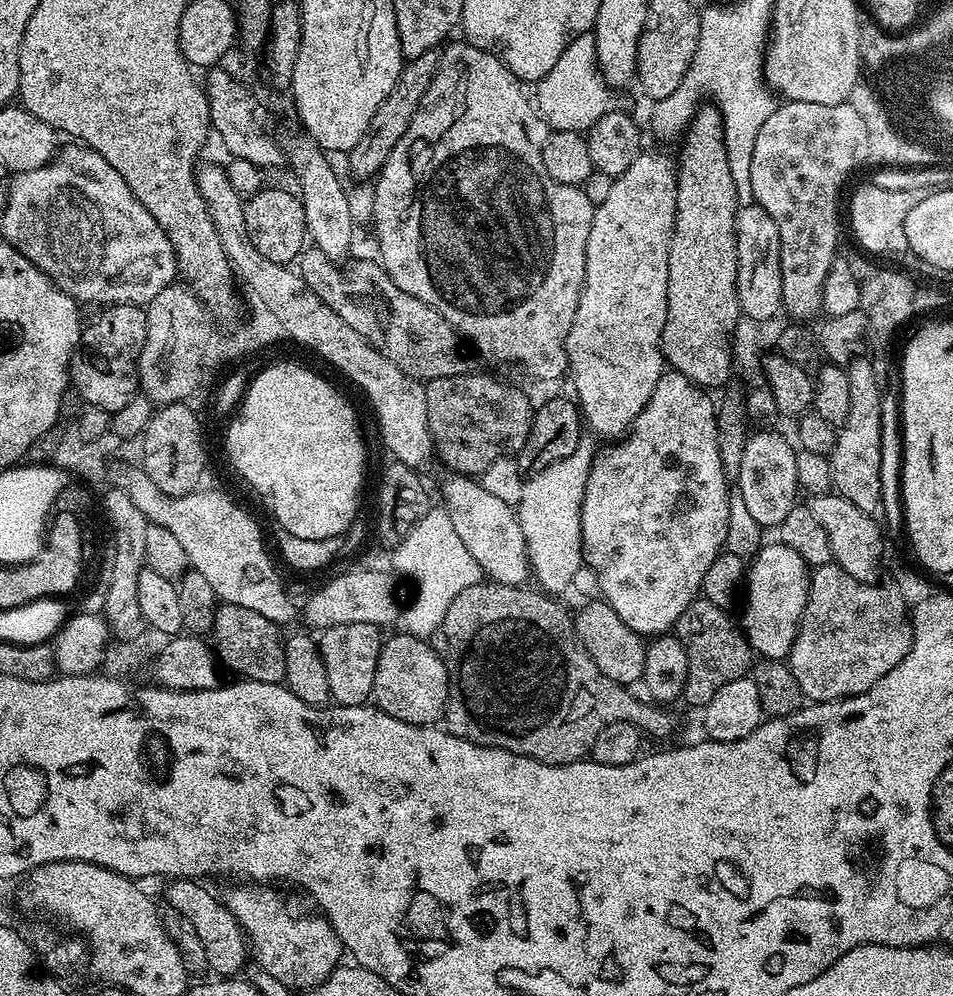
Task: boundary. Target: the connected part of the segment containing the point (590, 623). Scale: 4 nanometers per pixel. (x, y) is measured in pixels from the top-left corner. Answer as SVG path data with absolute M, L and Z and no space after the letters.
M595 598L589 604L584 604L580 608L580 613L574 616L574 635L580 641L580 647L584 653L614 682L625 686L632 686L632 683L643 681L644 679L644 649L645 641L602 598Z

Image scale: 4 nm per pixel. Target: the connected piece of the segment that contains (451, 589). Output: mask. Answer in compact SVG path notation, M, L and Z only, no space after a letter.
M447 514L433 515L432 520L432 552L428 548L416 548L416 544L412 538L405 538L401 544L397 544L391 553L392 560L396 563L395 571L401 577L413 576L416 579L416 593L412 596L412 601L407 601L406 607L401 611L398 621L398 628L401 633L409 636L419 636L428 638L436 631L436 627L442 622L442 618L446 618L446 610L450 610L450 602L454 602L454 598L458 598L458 594L462 594L464 588L479 583L482 578L480 567L474 562L473 555L470 554L466 546L462 545L462 540L458 534L454 533L453 523Z

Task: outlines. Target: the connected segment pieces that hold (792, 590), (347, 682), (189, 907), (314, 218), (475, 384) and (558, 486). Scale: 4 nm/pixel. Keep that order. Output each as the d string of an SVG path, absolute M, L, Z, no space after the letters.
M773 542L773 544L765 543L761 547L760 551L755 556L751 557L750 567L746 572L746 587L742 592L742 600L744 596L744 624L742 623L742 632L746 637L753 653L759 654L761 657L769 660L784 660L787 657L788 652L792 649L792 643L796 637L796 630L800 623L801 618L804 616L804 607L808 605L808 585L810 583L810 569L808 565L802 562L802 558L798 558L798 554L794 554L794 550L790 550L790 546L781 544L779 542Z
M350 622L346 626L330 626L318 636L320 657L326 666L326 679L330 682L330 694L337 705L364 706L372 700L374 670L378 666L378 654L382 643L381 629L375 624Z
M176 878L171 881L168 888L166 902L178 912L186 916L187 921L194 926L202 946L205 947L208 967L217 977L232 978L237 975L240 967L243 969L250 960L250 945L244 932L240 929L240 923L234 918L234 914L228 909L227 903L218 901L212 897L208 888L199 888L197 881L192 878Z
M299 135L286 144L286 164L287 167L292 167L292 172L296 175L295 187L301 202L304 203L307 239L315 248L322 250L326 258L337 262L347 261L348 251L352 248L354 225L350 218L349 203L346 202L345 185L340 185L341 177L336 174L324 149L308 139L307 135Z
M469 370L461 376L434 378L424 384L424 393L428 433L432 435L434 456L449 468L449 473L479 477L495 459L519 453L530 434L534 404L528 401L528 396L522 389L515 388L512 384L503 384L492 376L483 376L480 372Z
M581 435L580 441L574 446L574 450L570 450L570 454L566 454L566 458L546 466L546 470L531 473L524 480L520 503L515 505L514 508L522 528L522 538L526 542L531 575L534 577L534 580L536 576L537 582L535 581L535 583L548 594L566 591L575 582L580 568L582 569L580 511L582 510L582 498L586 490L586 478L590 474L590 466L592 465L592 457L594 455L591 439L593 440L591 435Z

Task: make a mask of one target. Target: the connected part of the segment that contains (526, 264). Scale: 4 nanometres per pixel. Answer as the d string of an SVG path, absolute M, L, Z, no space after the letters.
M467 42L451 44L440 52L438 70L406 134L402 134L398 146L394 146L390 158L375 177L376 192L371 223L376 226L376 236L380 239L378 260L394 286L438 310L438 314L442 314L442 318L446 318L446 322L450 322L457 333L467 343L469 340L486 359L497 360L500 364L517 364L540 380L556 380L560 375L565 375L568 367L568 352L564 344L568 341L570 326L578 310L580 292L584 288L586 238L590 238L594 206L590 198L586 198L583 187L554 182L554 178L546 174L546 166L542 166L542 146L550 129L540 115L529 89L528 92L524 89L527 88L525 81L513 74L493 52Z

